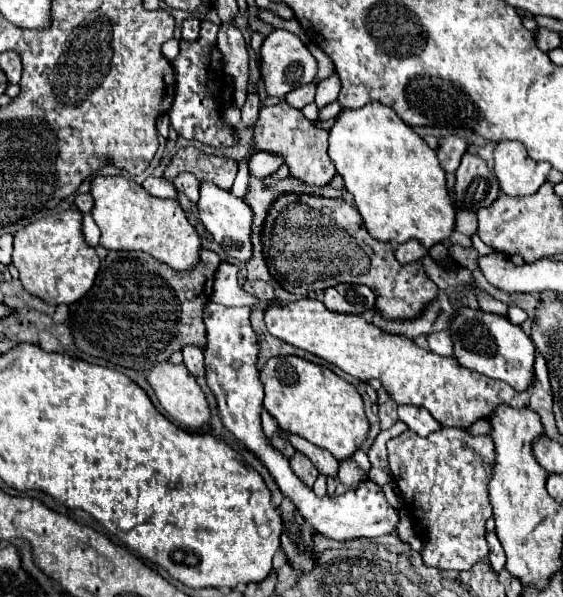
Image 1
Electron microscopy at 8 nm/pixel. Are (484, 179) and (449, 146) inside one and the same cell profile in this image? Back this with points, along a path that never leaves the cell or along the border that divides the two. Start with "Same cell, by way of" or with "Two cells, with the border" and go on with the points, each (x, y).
Two cells, with the border (456, 175), (457, 168), (459, 168), (460, 166), (463, 154), (465, 154), (465, 152), (467, 151)

